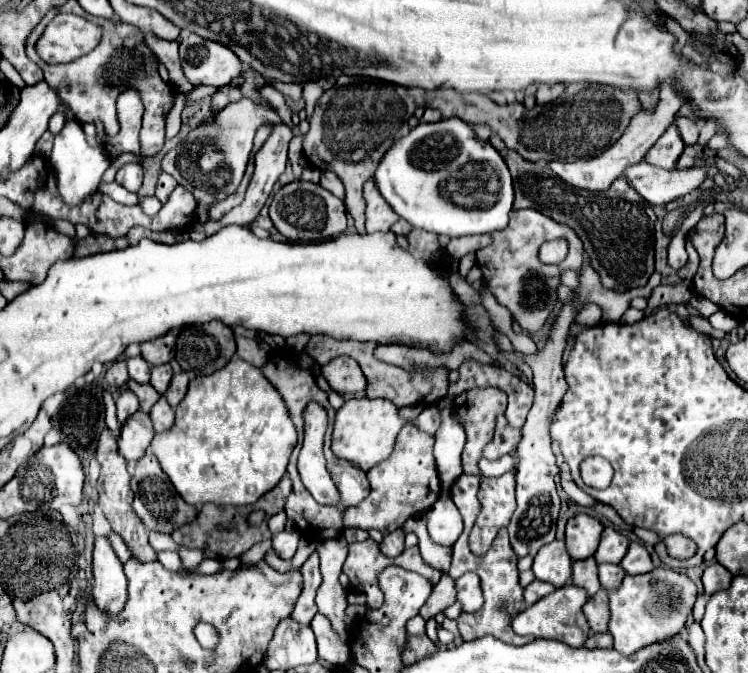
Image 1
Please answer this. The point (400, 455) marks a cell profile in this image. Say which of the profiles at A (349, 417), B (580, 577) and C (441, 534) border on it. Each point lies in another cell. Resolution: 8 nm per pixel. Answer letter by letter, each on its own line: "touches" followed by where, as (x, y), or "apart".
A: touches (391, 451)
B: apart
C: touches (432, 504)

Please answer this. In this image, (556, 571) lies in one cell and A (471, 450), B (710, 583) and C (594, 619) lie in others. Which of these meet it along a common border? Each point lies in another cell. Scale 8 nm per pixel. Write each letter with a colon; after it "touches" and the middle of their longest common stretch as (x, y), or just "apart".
A: apart
B: apart
C: apart

